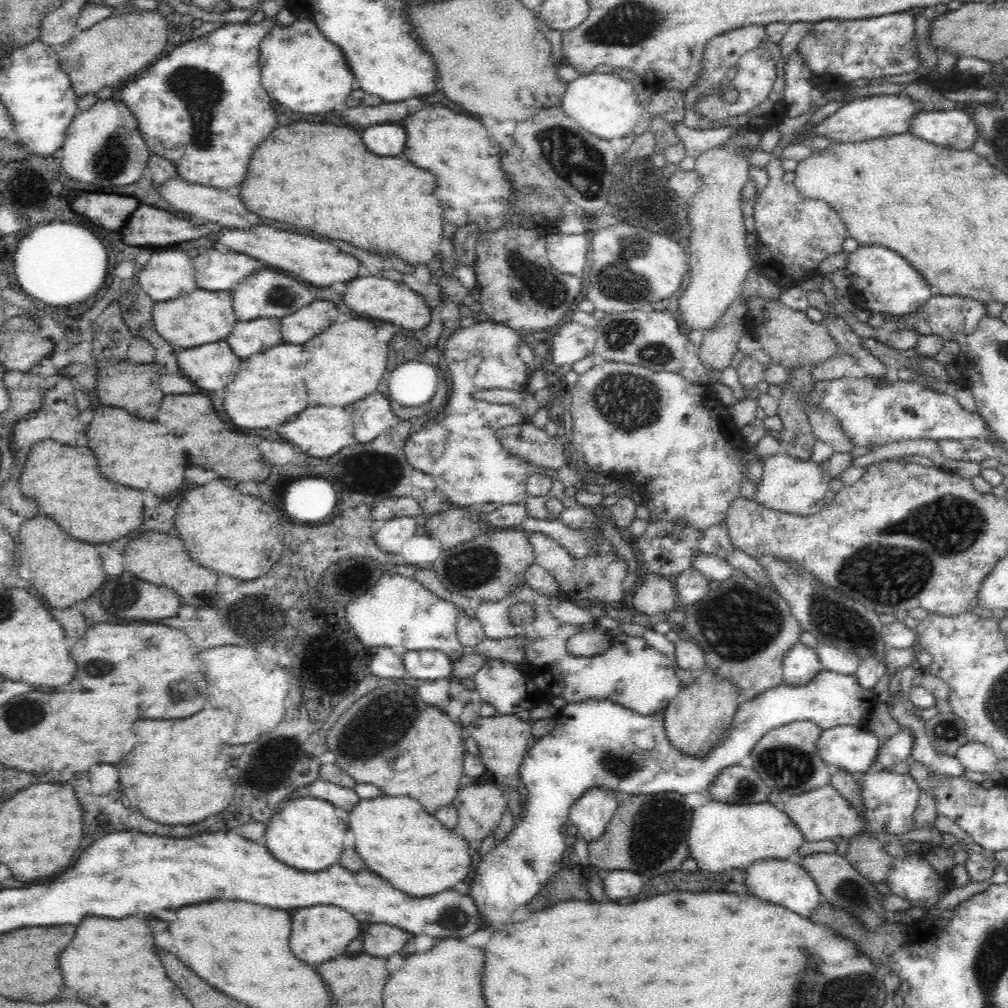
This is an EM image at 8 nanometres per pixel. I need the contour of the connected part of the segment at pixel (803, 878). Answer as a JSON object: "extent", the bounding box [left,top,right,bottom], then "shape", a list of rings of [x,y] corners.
{"extent":[743,859,822,918],"shape":[[[760,859],[745,870],[743,886],[750,893],[764,901],[786,907],[804,918],[809,918],[822,900],[816,881],[799,863],[792,863],[787,859]]]}

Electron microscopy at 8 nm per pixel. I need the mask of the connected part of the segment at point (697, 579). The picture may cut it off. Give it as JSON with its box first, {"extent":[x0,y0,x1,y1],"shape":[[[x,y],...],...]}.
{"extent":[673,566,710,607],"shape":[[[690,566],[673,578],[679,607],[691,605],[710,594],[709,579]]]}

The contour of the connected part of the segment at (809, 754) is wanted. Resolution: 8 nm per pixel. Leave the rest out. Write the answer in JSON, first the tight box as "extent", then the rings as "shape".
{"extent":[750,720,830,794],"shape":[[[807,720],[789,722],[781,727],[770,729],[750,752],[752,768],[762,778],[770,792],[788,792],[800,794],[829,783],[830,774],[826,761],[818,755],[818,740],[822,729],[816,723]]]}

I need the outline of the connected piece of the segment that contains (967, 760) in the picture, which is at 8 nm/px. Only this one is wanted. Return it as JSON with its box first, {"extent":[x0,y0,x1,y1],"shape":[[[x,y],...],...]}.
{"extent":[955,742,999,774],"shape":[[[968,742],[960,746],[955,756],[958,757],[965,769],[981,772],[982,774],[992,773],[997,770],[999,761],[996,753],[980,742]]]}

